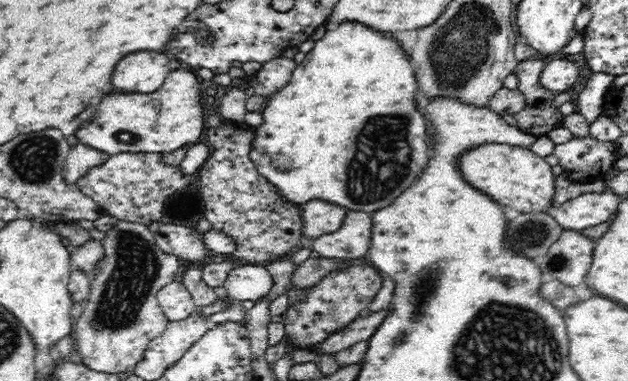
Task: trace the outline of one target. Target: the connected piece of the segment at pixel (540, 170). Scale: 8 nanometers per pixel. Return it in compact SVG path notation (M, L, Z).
M486 144L460 158L460 171L470 185L492 197L511 214L548 214L554 204L556 176L552 166L530 149L506 144Z

